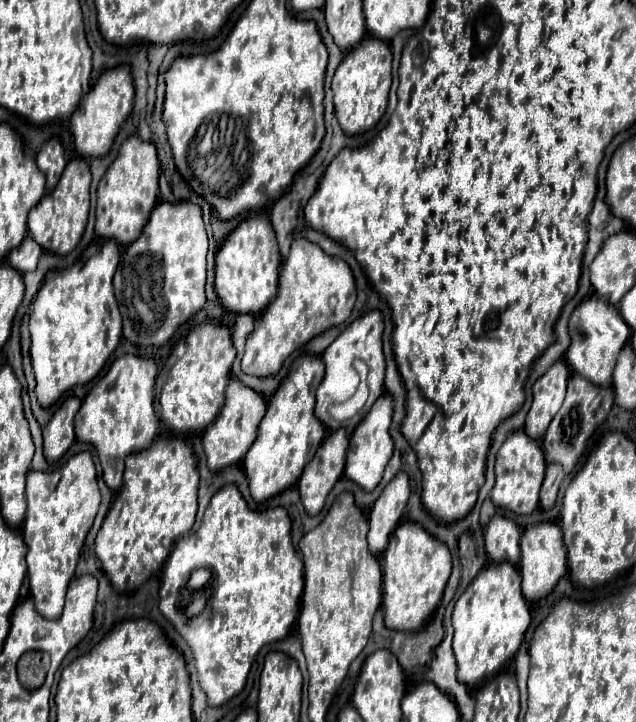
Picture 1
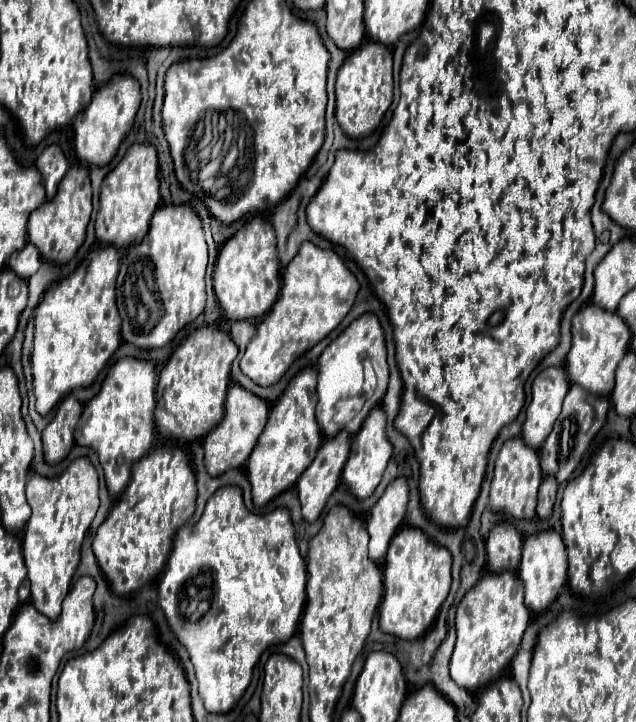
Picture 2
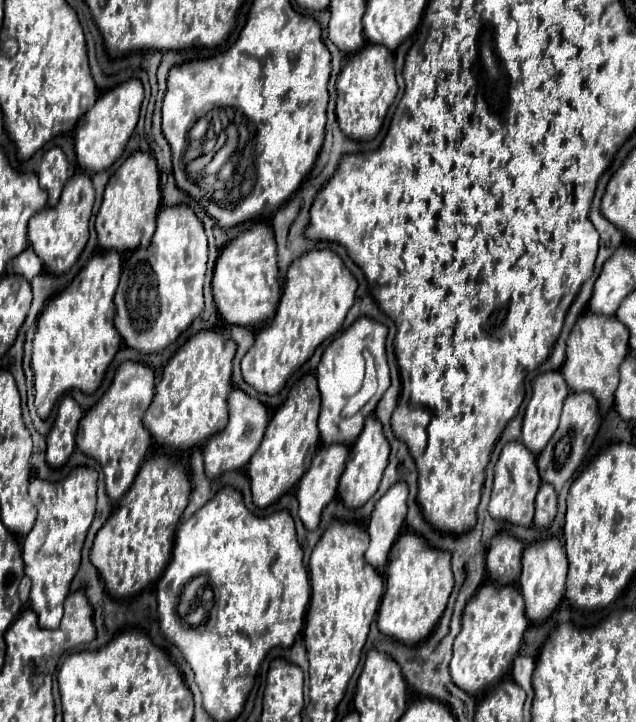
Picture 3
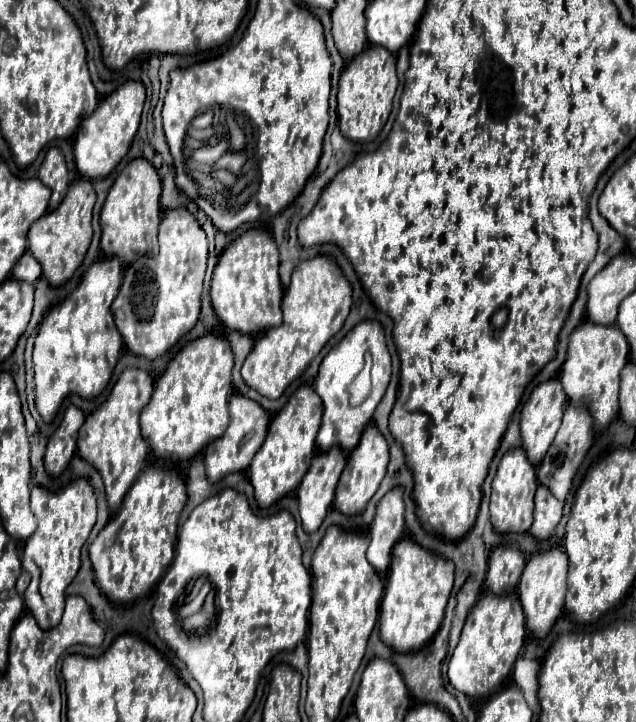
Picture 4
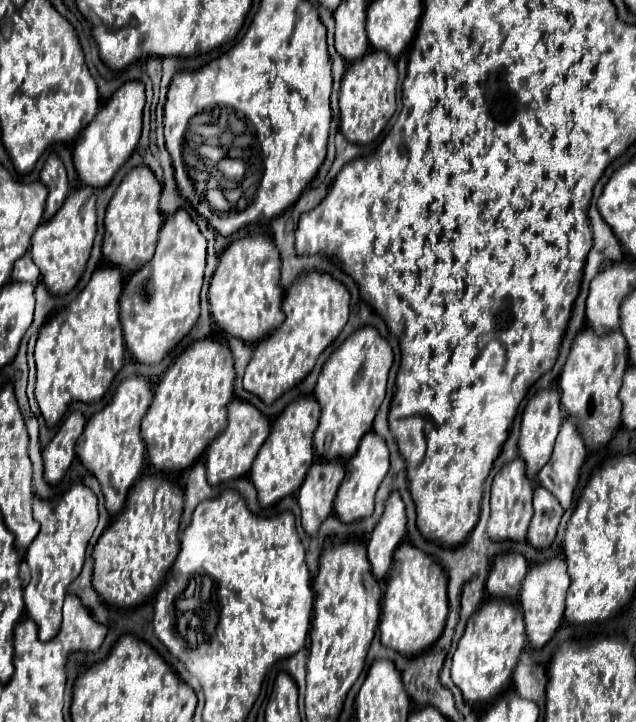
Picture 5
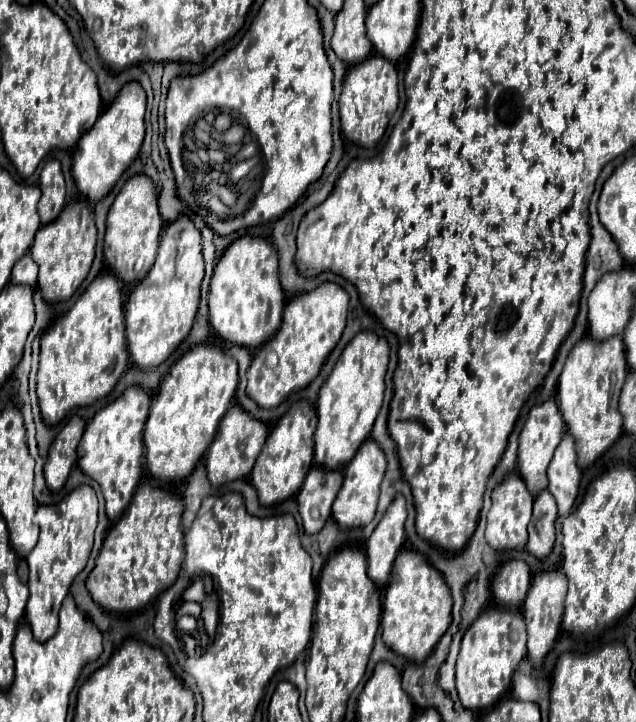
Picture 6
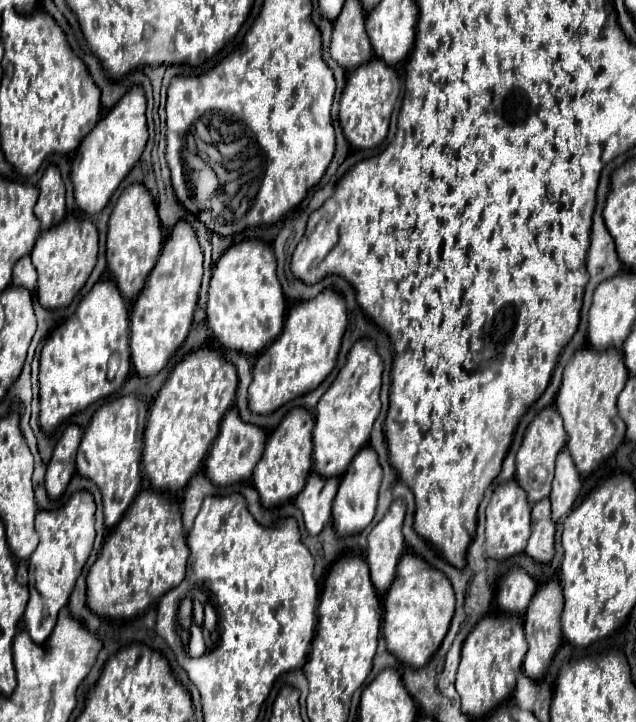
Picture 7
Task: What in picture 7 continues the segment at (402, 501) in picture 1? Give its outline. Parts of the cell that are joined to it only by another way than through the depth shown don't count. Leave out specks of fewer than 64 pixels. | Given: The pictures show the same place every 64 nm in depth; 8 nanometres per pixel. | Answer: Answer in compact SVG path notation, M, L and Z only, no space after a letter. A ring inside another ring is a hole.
M396 500L388 514L372 528L368 534L368 556L366 562L370 566L372 584L380 594L386 594L394 576L396 564L404 552L404 524L406 506L402 500Z

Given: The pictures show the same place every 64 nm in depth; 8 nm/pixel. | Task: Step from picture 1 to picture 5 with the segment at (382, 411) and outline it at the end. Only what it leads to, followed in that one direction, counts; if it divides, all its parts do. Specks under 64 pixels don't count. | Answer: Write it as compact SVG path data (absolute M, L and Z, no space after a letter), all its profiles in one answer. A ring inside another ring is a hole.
M368 432L368 436L364 436L364 440L360 442L356 456L352 460L348 460L344 464L344 468L346 468L346 476L344 476L344 482L336 494L336 500L334 500L334 514L342 522L348 524L348 522L358 522L362 518L368 518L374 512L376 490L390 468L386 442L380 436L376 436L374 432Z

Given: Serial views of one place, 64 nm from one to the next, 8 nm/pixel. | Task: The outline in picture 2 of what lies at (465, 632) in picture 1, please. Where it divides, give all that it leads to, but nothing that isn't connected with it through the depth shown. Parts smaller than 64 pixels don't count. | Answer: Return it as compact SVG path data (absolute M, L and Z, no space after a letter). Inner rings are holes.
M486 572L462 598L456 612L458 638L450 658L450 676L454 682L468 692L476 692L498 678L518 652L528 622L530 612L524 604L524 586L520 584L520 578L512 572Z

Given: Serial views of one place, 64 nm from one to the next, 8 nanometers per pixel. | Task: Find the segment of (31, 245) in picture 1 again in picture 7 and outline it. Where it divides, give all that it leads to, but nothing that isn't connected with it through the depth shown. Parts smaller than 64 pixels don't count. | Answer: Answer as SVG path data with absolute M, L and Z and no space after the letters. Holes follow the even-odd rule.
M24 256L18 260L18 264L14 268L14 276L12 276L12 286L26 288L26 290L36 288L36 270L30 262L30 256Z

